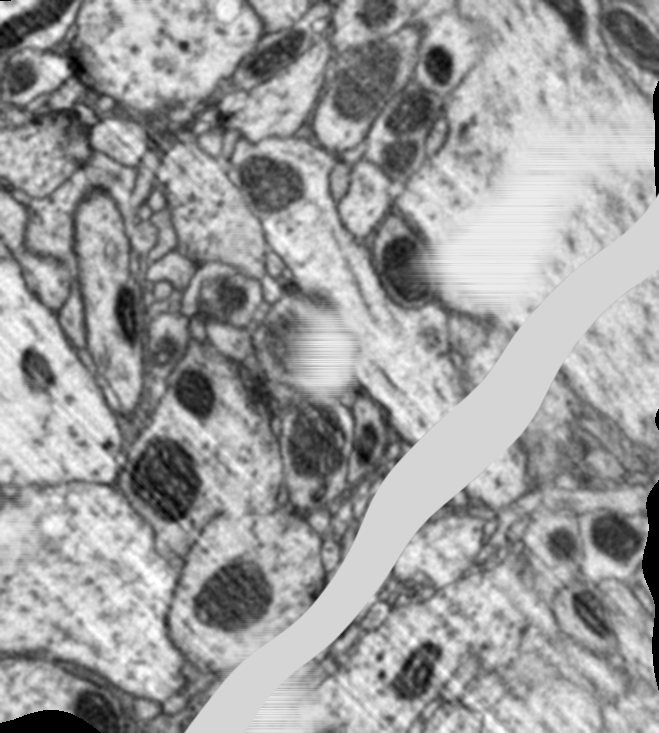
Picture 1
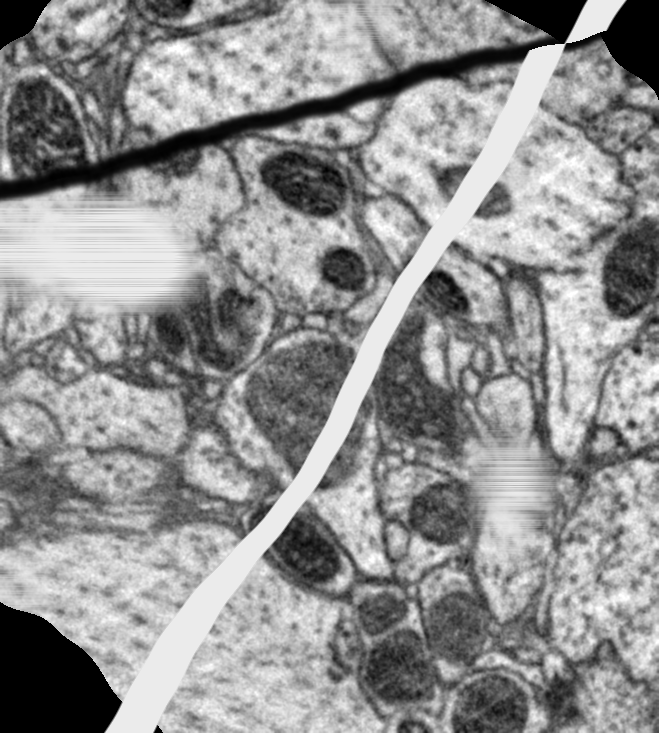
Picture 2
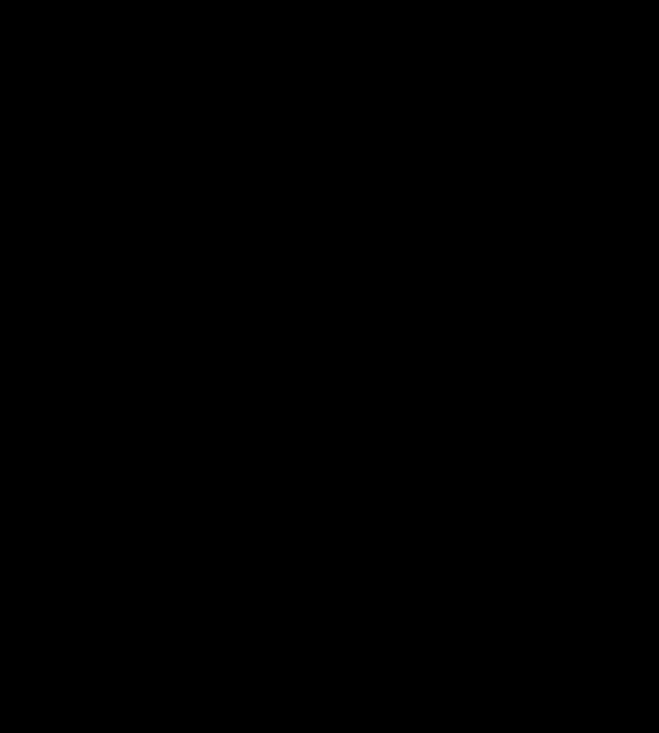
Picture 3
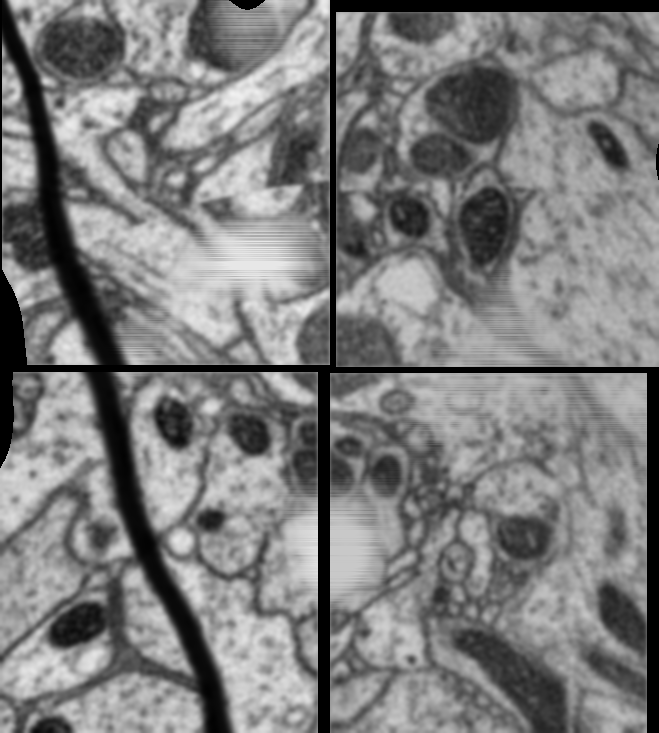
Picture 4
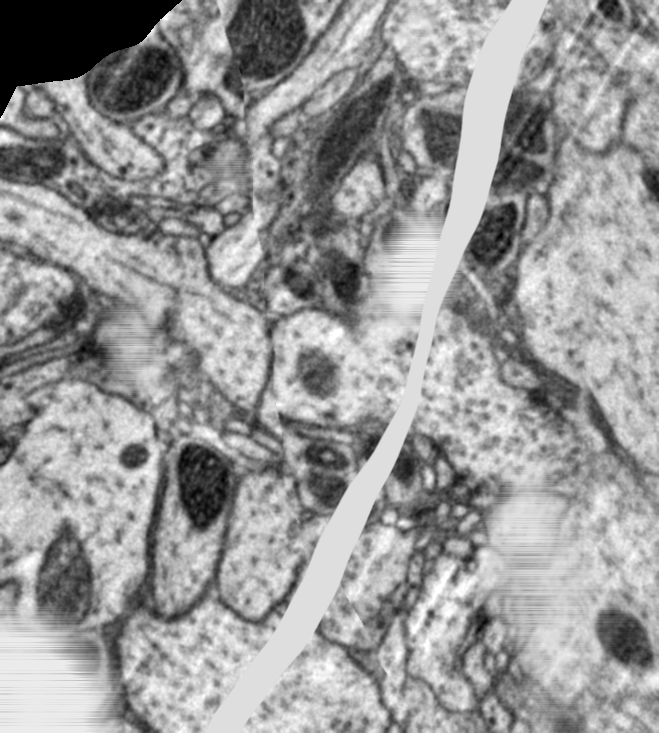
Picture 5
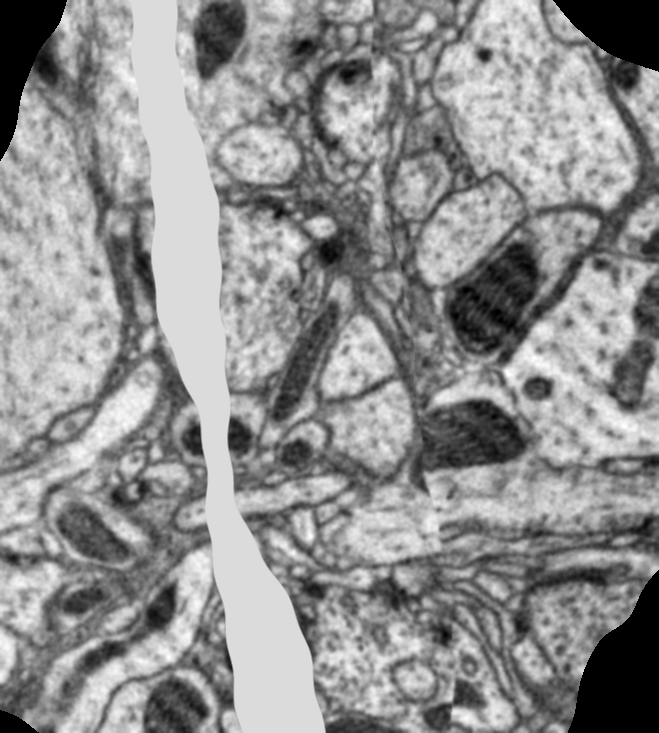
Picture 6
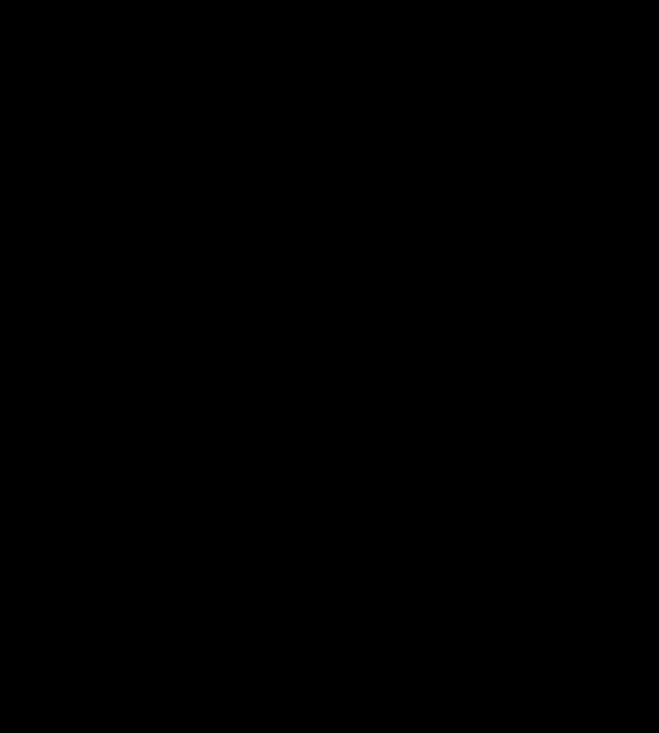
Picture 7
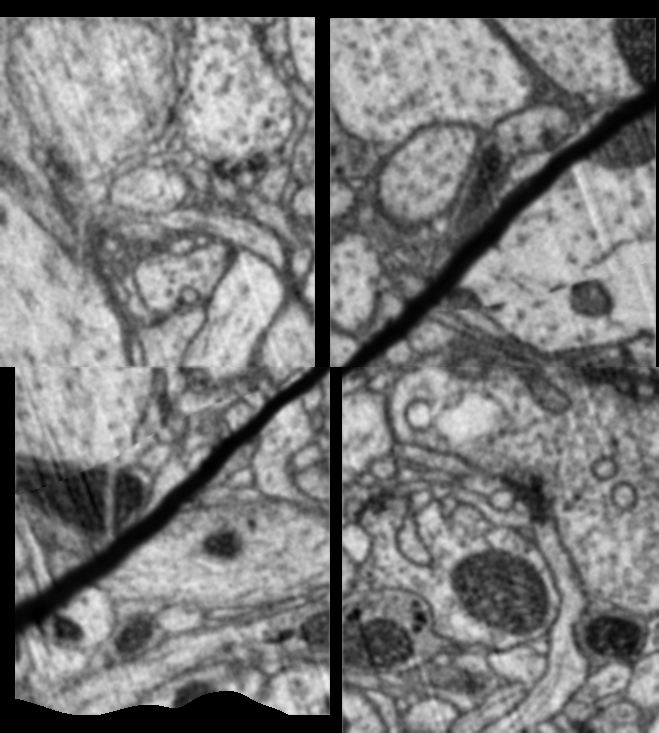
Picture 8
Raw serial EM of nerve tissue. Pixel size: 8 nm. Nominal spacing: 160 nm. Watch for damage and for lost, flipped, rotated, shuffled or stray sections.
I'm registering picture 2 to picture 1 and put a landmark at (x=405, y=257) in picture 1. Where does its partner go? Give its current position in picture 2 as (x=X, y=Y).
(x=299, y=545)

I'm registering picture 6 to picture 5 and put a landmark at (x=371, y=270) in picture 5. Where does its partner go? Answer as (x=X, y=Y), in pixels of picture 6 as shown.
(x=239, y=439)

